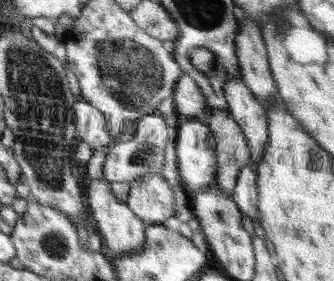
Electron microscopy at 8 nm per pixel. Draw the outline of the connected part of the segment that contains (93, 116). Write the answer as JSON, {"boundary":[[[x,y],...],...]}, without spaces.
{"boundary":[[[83,97],[74,105],[77,142],[86,143],[94,150],[112,143],[104,115],[87,103]]]}

